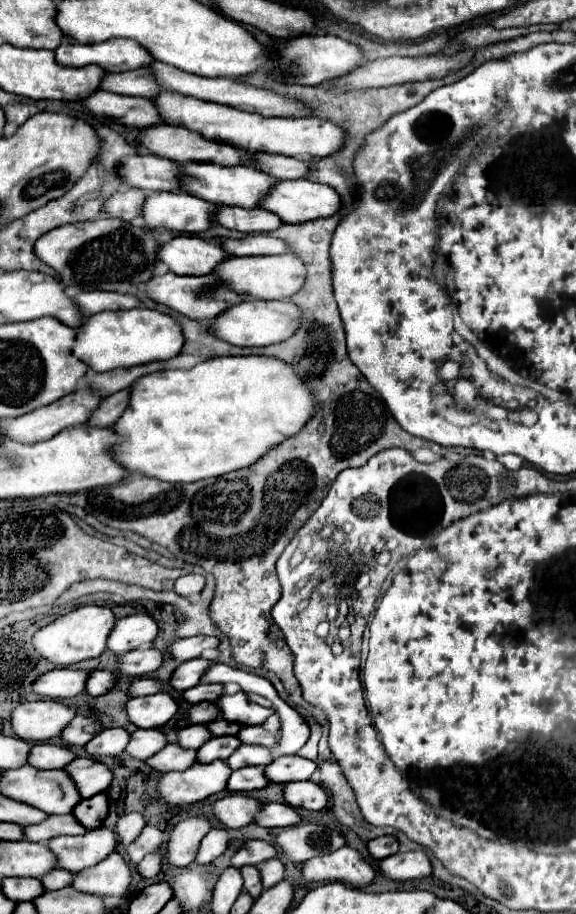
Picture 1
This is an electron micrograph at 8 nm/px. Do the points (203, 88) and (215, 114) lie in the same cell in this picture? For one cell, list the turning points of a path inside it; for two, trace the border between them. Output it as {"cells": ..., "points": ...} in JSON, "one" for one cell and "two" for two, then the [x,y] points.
{"cells":"two","points":[[161,90],[173,91],[180,95],[193,97],[194,99],[235,107],[240,111],[257,113],[269,118],[290,118],[295,116]]}

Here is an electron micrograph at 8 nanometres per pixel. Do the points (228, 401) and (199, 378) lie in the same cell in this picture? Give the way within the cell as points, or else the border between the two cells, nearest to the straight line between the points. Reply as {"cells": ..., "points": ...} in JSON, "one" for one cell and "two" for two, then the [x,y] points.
{"cells":"one","points":[[219,404]]}

